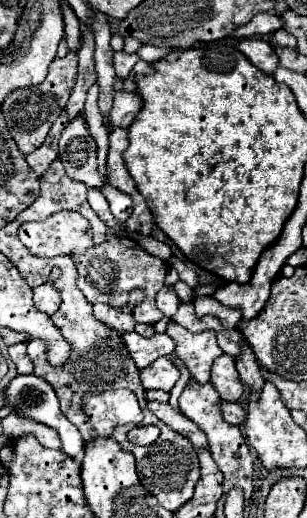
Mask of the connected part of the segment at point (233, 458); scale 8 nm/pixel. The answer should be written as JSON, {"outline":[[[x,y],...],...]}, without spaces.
{"outline":[[[190,379],[190,383],[184,387],[182,395],[180,395],[180,411],[192,421],[196,423],[208,437],[208,445],[212,451],[212,457],[216,461],[216,465],[220,467],[220,471],[224,473],[224,493],[230,487],[242,487],[246,497],[252,497],[252,475],[254,475],[254,461],[250,455],[250,449],[240,433],[238,427],[226,423],[222,419],[222,413],[218,409],[220,397],[218,391],[206,383],[206,385],[198,385],[194,379]]]}

